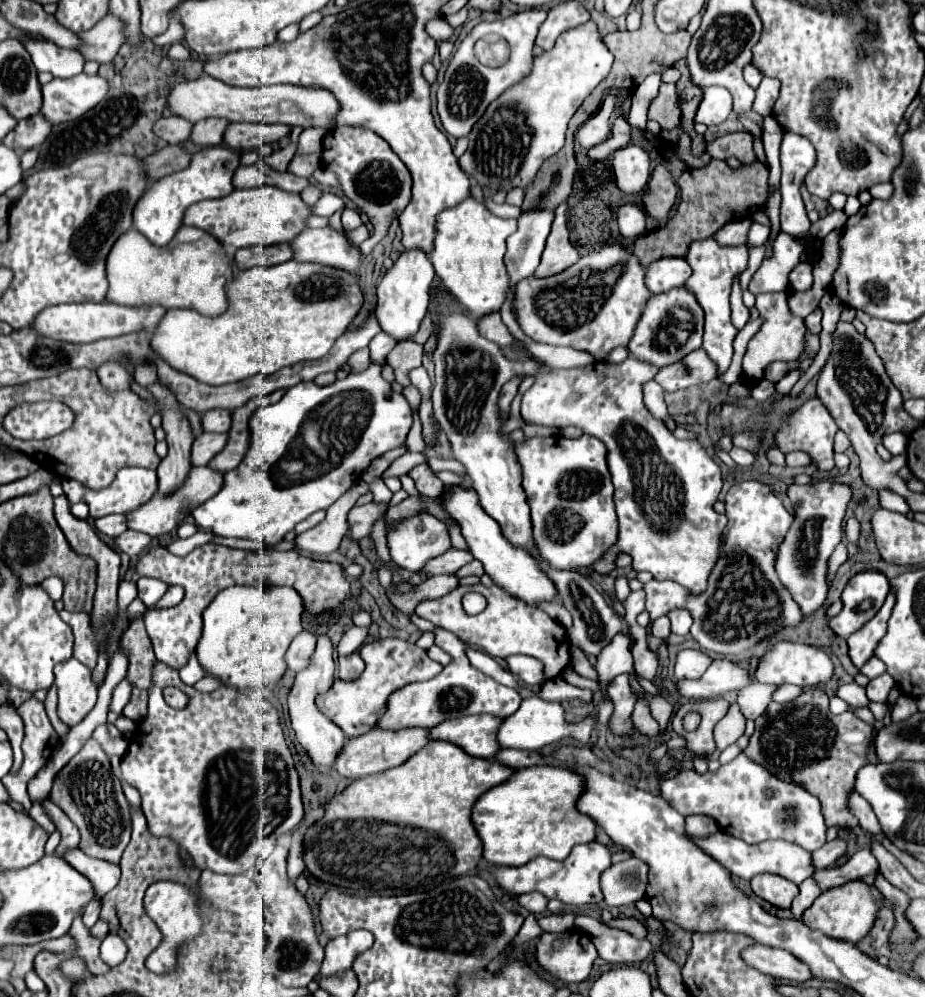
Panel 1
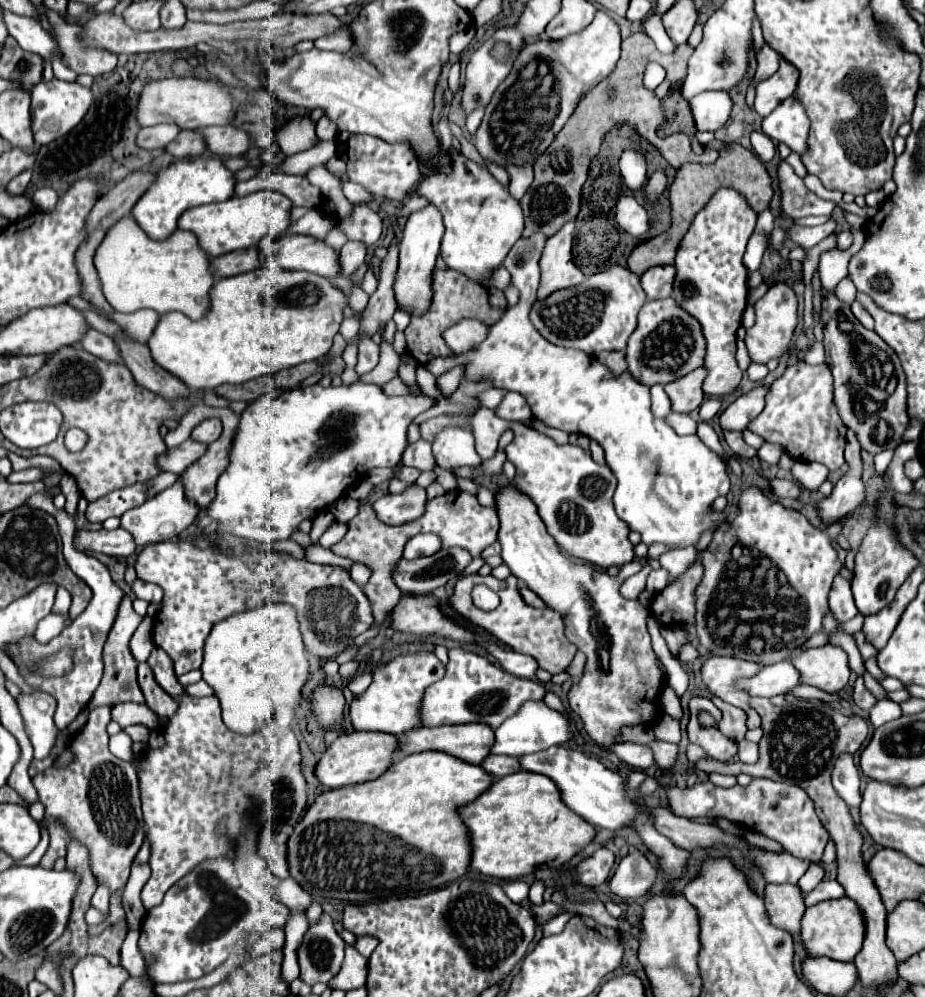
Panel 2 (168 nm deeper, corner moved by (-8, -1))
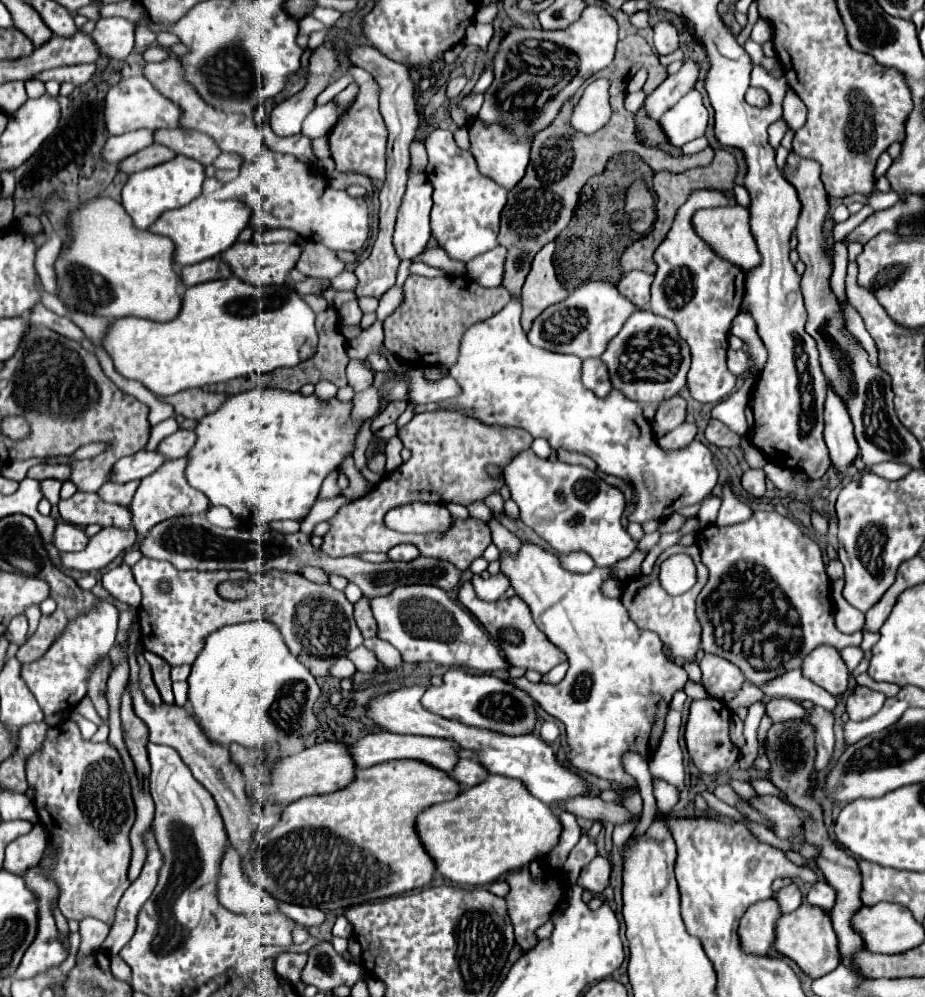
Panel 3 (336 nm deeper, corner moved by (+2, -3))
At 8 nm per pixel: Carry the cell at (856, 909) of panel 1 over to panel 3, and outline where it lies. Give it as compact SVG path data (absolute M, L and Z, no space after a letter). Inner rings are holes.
M802 904L798 910L778 918L776 938L774 938L772 948L778 954L794 960L806 976L816 980L816 978L832 972L840 964L840 952L838 952L836 944L838 944L836 942L836 932L832 928L830 916L824 914L822 908L816 908L816 906L810 906L810 904Z

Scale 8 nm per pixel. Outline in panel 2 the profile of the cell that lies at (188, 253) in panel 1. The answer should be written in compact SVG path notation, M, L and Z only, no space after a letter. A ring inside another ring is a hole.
M132 216L118 220L102 240L96 250L94 264L100 276L100 284L104 290L104 298L118 312L136 312L140 308L152 308L158 314L166 312L184 312L192 320L200 320L210 312L210 290L214 286L214 270L210 264L210 256L200 248L196 234L186 230L176 230L166 242L154 242L146 236L146 232L134 222Z

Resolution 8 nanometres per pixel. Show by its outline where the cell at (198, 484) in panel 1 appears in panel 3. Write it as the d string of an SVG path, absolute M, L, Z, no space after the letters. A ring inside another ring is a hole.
M102 528L96 536L90 538L88 546L80 552L62 552L60 560L62 566L68 570L90 572L106 568L116 556L130 550L136 542L136 532L130 528L122 532L118 528Z

